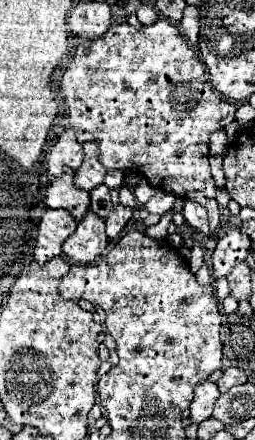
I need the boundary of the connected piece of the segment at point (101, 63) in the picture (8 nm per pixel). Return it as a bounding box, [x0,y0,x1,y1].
[60,19,236,197]

